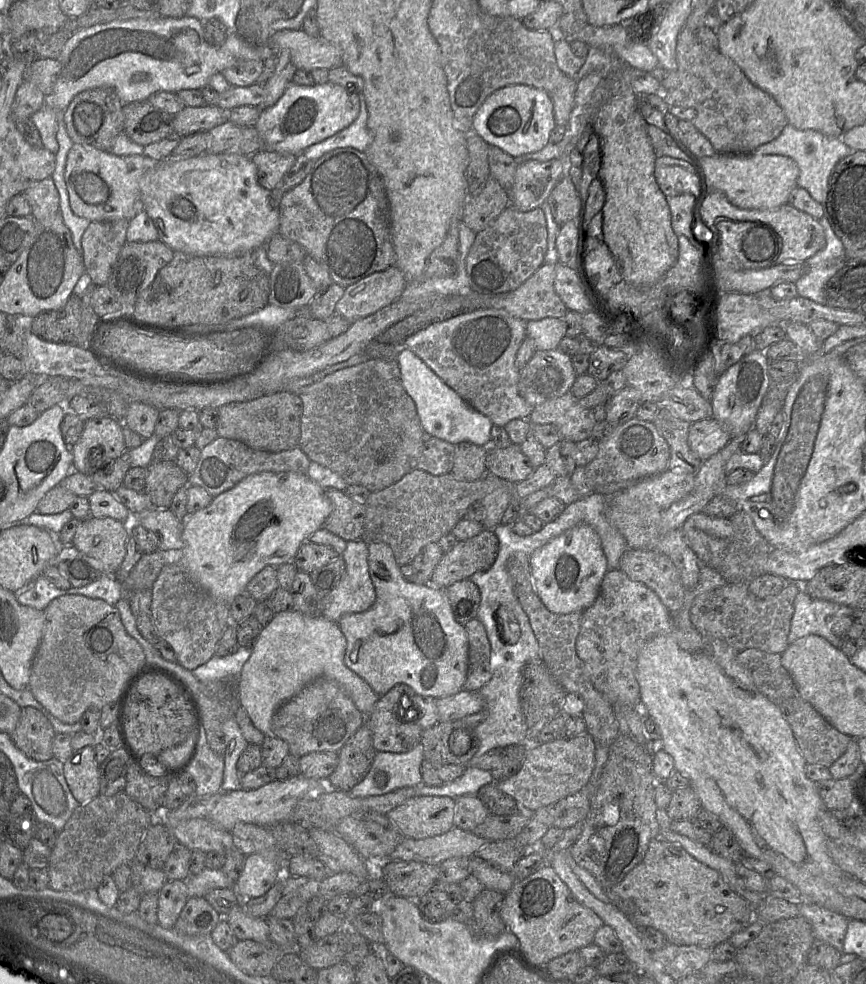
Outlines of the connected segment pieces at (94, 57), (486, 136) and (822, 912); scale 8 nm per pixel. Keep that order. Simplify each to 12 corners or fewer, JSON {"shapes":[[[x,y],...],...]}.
{"shapes":[[[135,18],[69,36],[45,105],[202,89],[265,48],[203,22]],[[514,84],[489,95],[473,132],[513,157],[549,142],[550,94]],[[808,901],[799,915],[814,939],[842,952],[849,919]]]}

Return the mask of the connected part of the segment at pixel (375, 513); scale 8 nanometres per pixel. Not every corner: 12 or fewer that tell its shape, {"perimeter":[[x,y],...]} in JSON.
{"perimeter":[[414,468],[365,501],[363,539],[412,564],[505,484]]}

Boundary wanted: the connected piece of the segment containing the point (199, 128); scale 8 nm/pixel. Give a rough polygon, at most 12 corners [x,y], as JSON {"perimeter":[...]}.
{"perimeter":[[217,105],[185,106],[173,116],[181,137],[227,121]]}

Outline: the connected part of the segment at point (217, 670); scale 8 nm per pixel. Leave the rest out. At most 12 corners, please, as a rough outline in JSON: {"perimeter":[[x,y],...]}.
{"perimeter":[[252,649],[214,655],[193,670],[201,682],[239,676]]}

